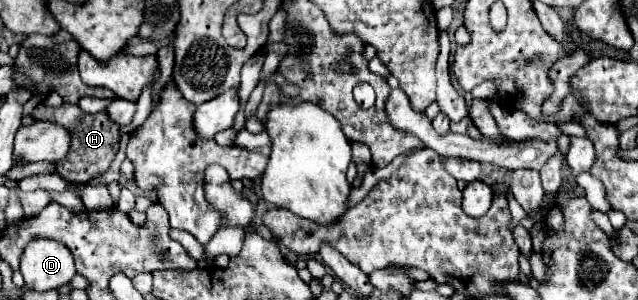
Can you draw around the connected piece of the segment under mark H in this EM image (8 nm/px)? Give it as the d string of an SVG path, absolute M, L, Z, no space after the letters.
M38 104L36 110L32 112L32 116L36 120L54 120L54 122L62 124L64 128L68 128L72 132L72 148L70 148L68 156L58 162L58 170L56 170L62 178L66 178L70 182L90 182L90 180L94 180L96 176L100 176L104 172L104 168L110 166L110 162L114 160L114 156L118 152L120 126L112 124L106 110L96 112L96 114L86 114L76 104L62 104L58 108Z

